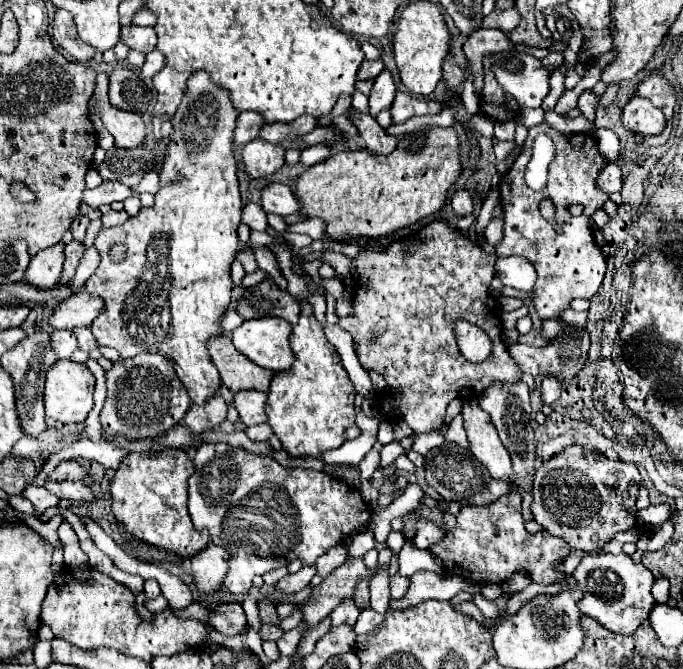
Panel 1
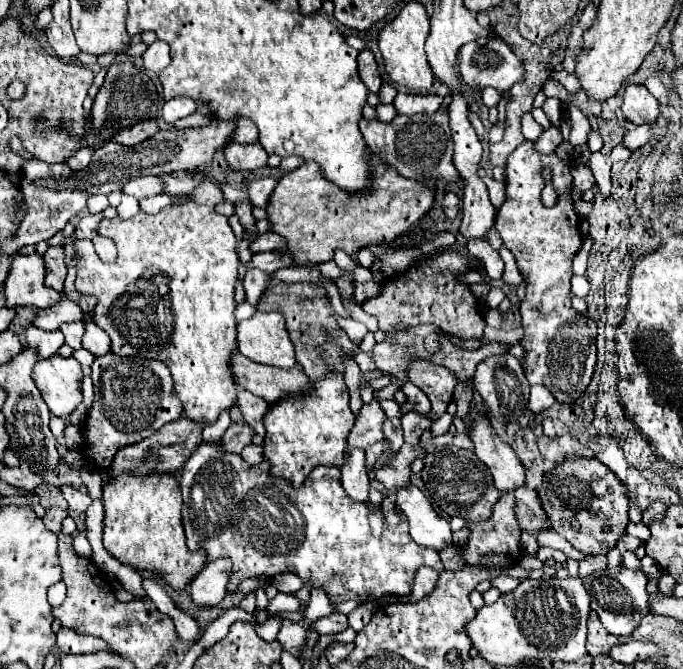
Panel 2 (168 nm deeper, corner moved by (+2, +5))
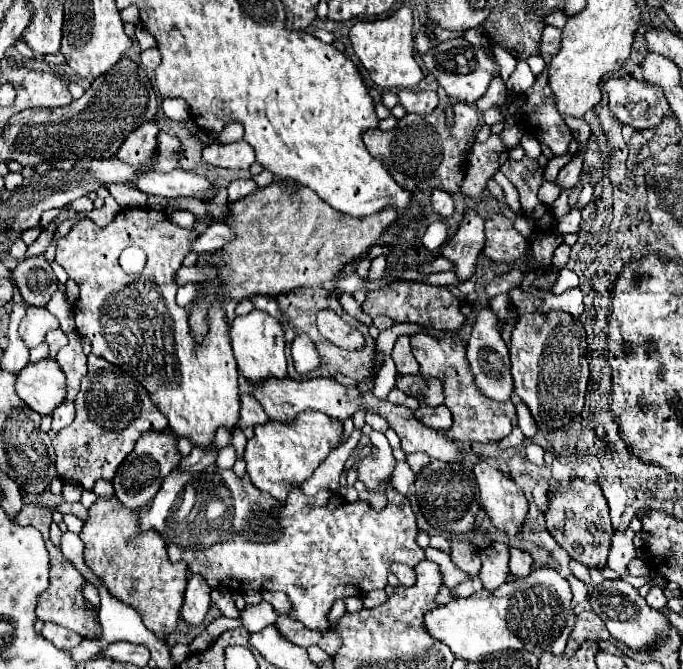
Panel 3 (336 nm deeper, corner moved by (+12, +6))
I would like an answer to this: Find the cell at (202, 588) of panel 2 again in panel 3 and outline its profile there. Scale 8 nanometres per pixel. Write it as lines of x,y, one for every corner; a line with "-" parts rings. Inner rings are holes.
192,574
188,578
188,586
186,586
186,594
184,594
184,604
180,610
180,616
188,622
188,624
200,624
210,608
210,592
212,588
204,582
204,578
200,578
200,574

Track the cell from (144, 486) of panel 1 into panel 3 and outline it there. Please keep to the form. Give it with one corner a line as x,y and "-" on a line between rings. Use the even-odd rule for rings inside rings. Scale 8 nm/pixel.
116,496
98,498
90,508
90,518
86,520
80,538
86,546
84,560
102,578
104,586
112,596
136,608
142,622
154,634
170,634
176,628
180,616
180,606
188,580
188,566
184,562
170,562
164,538
156,530
146,530
140,534
140,514
124,510

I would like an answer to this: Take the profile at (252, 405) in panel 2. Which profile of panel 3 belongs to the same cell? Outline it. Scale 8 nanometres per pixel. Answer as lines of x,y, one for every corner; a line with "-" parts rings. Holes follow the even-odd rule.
242,394
240,396
240,428
244,430
244,434
248,436
248,438
252,438
252,428
256,426
256,424
264,424
264,422
268,422
270,418
266,416
266,412
264,412
264,408
260,406
260,402
254,398
254,396
250,396
250,394

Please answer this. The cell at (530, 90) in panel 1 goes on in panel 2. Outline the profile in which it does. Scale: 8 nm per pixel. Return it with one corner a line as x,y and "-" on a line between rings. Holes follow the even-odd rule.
492,37
486,45
478,45
476,41
466,43
464,47
460,47
458,51
458,69
460,69
460,79
470,87
470,89
486,89
486,87
494,87
498,91
510,91
510,87
516,81
524,79
524,71
522,71
522,61
510,51
510,47
498,39

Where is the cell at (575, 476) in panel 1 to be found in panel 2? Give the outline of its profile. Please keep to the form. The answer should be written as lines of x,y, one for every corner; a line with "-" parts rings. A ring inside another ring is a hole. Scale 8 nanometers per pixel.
576,459
564,461
556,465
552,471
544,475
542,485
538,487
538,495
542,507
548,515
548,521
556,533
560,533
572,547
582,551
584,555
606,555
610,549
616,547
620,535
624,535
628,525
628,495
626,487
616,479
616,475
596,459

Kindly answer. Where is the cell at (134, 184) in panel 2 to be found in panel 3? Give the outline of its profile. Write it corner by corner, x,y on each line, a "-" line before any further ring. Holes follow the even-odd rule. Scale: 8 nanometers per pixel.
174,168
172,172
148,170
146,174
134,180
134,186
144,194
152,196
166,196
166,198
192,196
202,202
210,202
214,198
214,194
208,192
212,184
204,176
184,172
182,168

